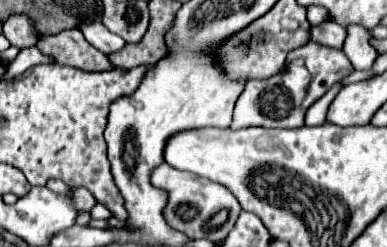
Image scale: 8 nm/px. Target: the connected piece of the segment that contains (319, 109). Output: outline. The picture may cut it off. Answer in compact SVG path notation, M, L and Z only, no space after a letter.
M335 83L321 99L317 99L309 109L307 109L307 115L305 115L305 125L319 125L325 121L325 115L327 115L327 107L331 105L331 101L335 99L335 95L341 91L341 83Z

